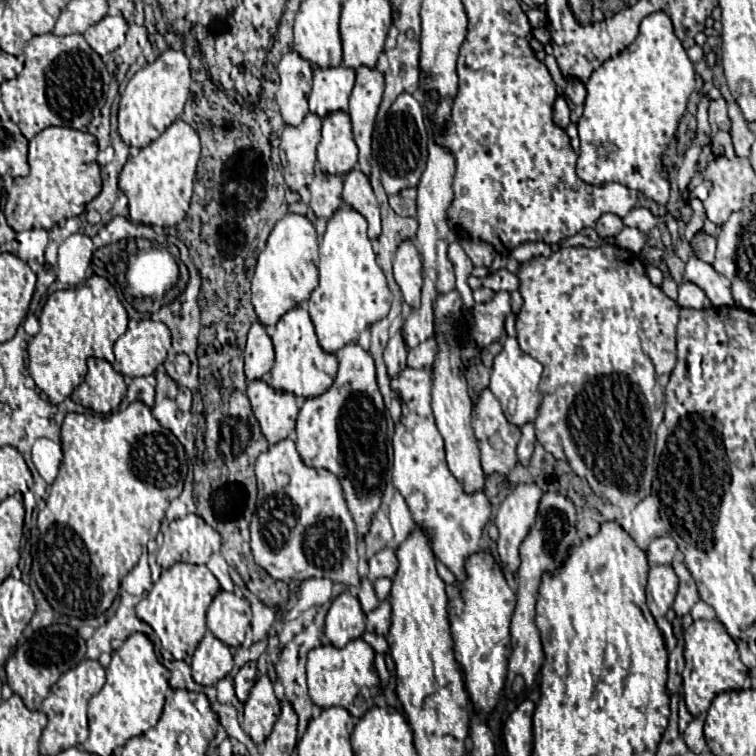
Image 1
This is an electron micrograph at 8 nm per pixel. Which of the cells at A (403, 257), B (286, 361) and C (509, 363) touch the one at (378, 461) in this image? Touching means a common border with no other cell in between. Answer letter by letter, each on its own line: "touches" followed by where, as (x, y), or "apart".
A: apart
B: touches (331, 384)
C: apart

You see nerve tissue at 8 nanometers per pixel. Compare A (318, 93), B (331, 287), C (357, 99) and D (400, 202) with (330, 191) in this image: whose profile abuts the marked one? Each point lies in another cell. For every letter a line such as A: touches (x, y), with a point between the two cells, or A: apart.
A: apart
B: touches (335, 212)
C: apart
D: apart

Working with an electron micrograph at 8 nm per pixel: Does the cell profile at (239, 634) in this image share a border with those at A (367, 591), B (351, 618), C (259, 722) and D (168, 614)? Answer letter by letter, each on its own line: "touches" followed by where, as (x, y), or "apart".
A: apart
B: apart
C: apart
D: touches (208, 607)

